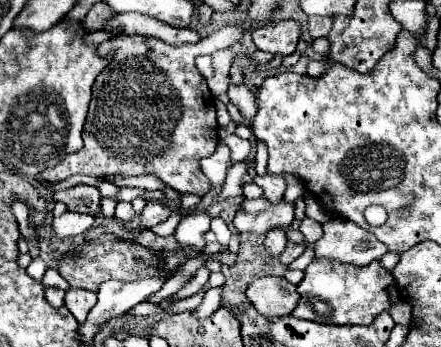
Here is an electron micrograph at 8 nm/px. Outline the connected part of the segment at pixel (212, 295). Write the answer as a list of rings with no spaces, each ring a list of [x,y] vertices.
[[[210,288],[210,290],[204,294],[202,304],[200,304],[196,310],[192,310],[192,312],[196,312],[198,318],[206,318],[206,316],[210,316],[214,310],[218,310],[220,306],[222,306],[222,288]]]

